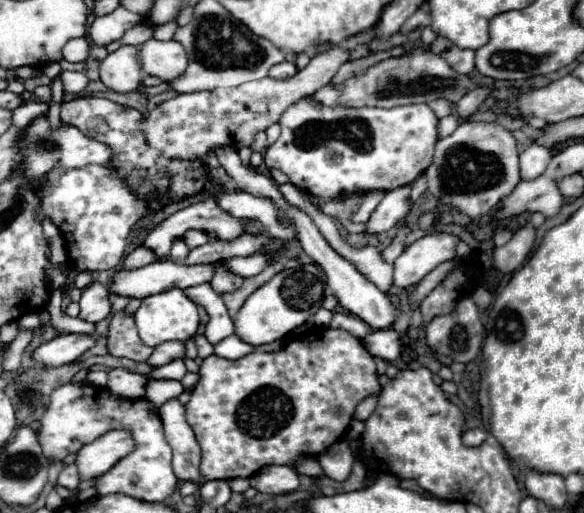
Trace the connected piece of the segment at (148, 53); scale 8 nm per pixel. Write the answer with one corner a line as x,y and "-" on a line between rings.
152,38
142,44
140,56
142,56
142,70
150,76
158,76
164,82
174,80
188,66
188,56
182,44
174,40
158,42

